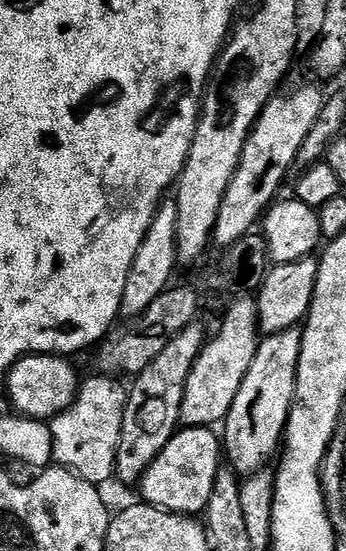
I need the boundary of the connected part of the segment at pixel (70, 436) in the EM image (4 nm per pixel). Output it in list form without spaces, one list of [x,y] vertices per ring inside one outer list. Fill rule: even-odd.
[[[112,377],[86,378],[79,384],[79,391],[76,400],[69,405],[64,412],[54,416],[50,420],[52,428],[52,457],[55,466],[65,467],[67,471],[73,471],[82,481],[103,485],[109,478],[116,474],[116,454],[118,453],[118,441],[122,433],[122,417],[124,416],[124,406],[128,400],[127,390],[119,387],[117,380]]]

